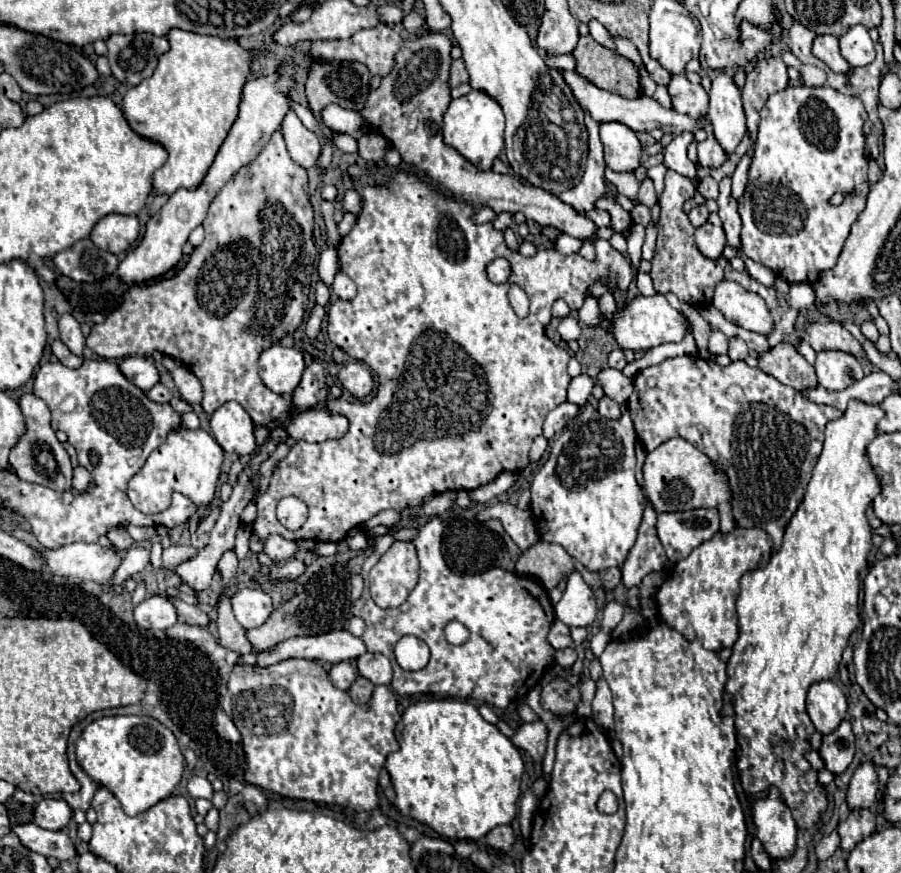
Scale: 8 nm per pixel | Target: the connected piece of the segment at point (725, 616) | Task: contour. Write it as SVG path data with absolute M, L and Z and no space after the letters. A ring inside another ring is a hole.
M736 525L730 533L718 531L710 541L704 541L686 559L674 565L674 581L662 583L656 595L660 619L686 635L686 639L700 639L706 649L716 653L732 647L740 635L736 615L740 577L754 567L764 567L770 561L770 555L772 539L764 529L744 529Z

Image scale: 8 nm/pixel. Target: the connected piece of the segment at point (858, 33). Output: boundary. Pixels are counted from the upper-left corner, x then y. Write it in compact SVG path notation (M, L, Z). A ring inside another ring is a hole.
M862 25L850 27L840 37L840 53L850 63L850 67L870 65L874 61L874 41L868 35L868 29Z

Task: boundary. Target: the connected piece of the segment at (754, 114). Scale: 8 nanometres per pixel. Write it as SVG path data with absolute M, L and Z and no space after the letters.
M778 57L760 59L754 69L746 77L746 85L742 87L742 103L746 113L748 135L756 141L758 123L760 123L760 109L768 101L772 93L784 91L788 87L786 65Z

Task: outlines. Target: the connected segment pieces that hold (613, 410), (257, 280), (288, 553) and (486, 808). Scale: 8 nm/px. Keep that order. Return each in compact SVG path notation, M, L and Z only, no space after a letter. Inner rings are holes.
M602 397L600 403L598 403L598 413L604 417L604 419L618 419L620 417L620 407L616 401L612 401L610 397Z
M276 131L272 135L272 139L268 141L268 145L260 151L260 155L238 169L238 173L224 183L224 187L218 191L218 195L210 201L210 207L208 207L208 215L202 223L204 227L204 241L200 247L196 247L190 255L190 261L186 263L184 269L180 269L176 273L176 277L164 277L164 279L158 279L146 287L130 287L130 291L126 293L124 297L124 303L106 317L106 323L102 325L94 325L90 335L86 337L86 347L90 347L98 357L102 359L124 359L124 357L130 357L130 355L142 355L142 357L148 357L152 355L152 351L160 351L176 361L180 361L182 365L186 365L202 383L204 387L204 399L202 399L202 409L210 415L214 413L220 405L224 405L226 401L238 401L246 413L252 417L254 423L268 423L272 419L282 419L286 417L286 411L288 411L288 403L284 401L282 395L270 391L260 375L258 375L258 357L264 349L272 347L274 343L278 343L282 337L294 333L304 317L304 311L306 311L306 305L308 305L308 295L310 295L310 277L312 277L312 271L314 271L314 263L316 263L316 247L314 247L314 239L312 239L312 227L314 227L314 211L312 211L312 205L308 201L308 177L306 177L306 169L298 163L292 161L292 157L288 155L288 149L286 149L286 143L284 143L284 137L280 131Z
M270 535L270 539L266 541L266 545L264 545L264 551L266 551L266 555L270 557L270 559L274 559L274 561L286 561L286 559L292 559L292 557L296 557L296 553L300 551L300 547L298 547L298 543L294 543L294 541L286 541L286 539L282 539L282 537L272 537Z
M456 699L414 703L402 713L396 725L396 739L400 749L388 755L386 769L392 777L400 813L426 823L448 839L480 839L490 829L514 819L516 801L520 797L520 777L524 773L520 751L496 725L484 721L472 703Z

